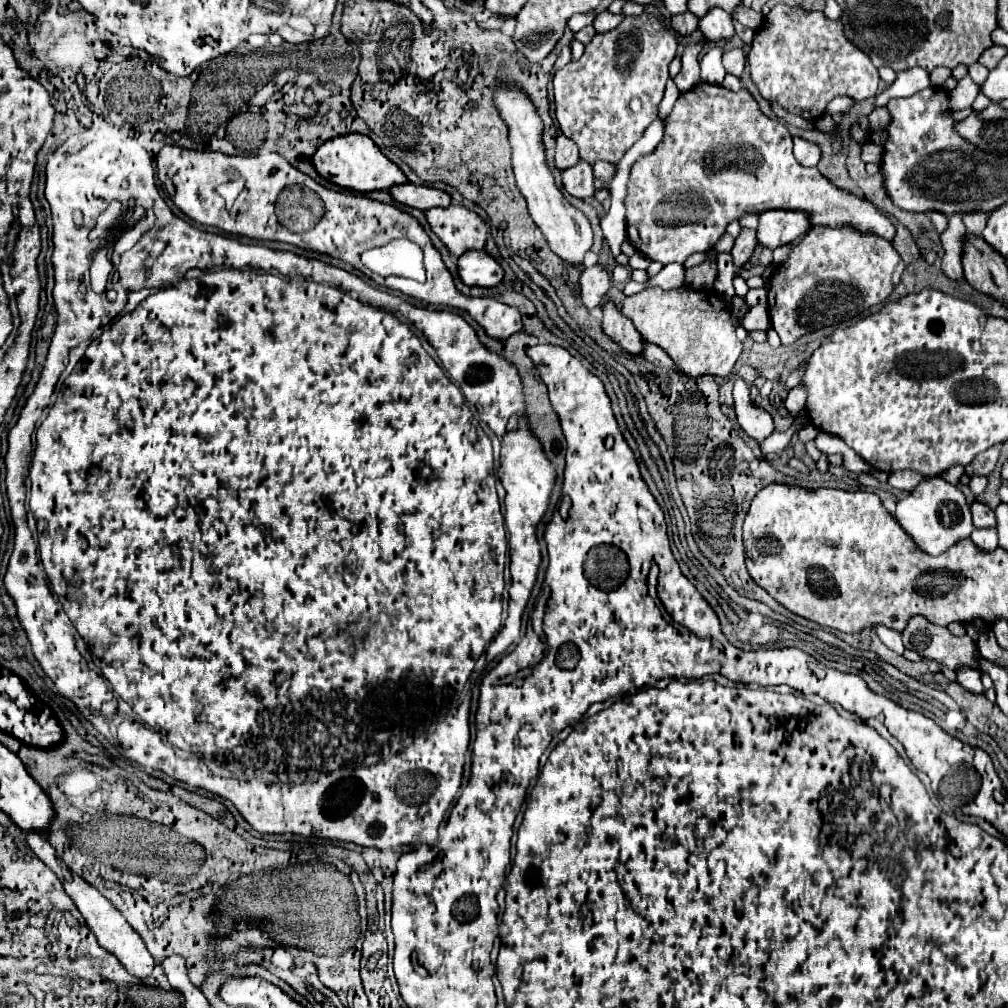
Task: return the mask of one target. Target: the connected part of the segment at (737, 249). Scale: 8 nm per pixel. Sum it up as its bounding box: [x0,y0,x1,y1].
[732,228,756,268]

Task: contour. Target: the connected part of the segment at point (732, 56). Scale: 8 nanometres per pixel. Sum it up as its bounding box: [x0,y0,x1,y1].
[724,48,744,80]

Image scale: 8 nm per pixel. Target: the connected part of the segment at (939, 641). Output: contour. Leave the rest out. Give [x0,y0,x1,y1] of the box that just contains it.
[902,616,984,674]

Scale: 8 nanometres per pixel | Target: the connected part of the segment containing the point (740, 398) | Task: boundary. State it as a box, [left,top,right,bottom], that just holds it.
[732,378,774,442]

